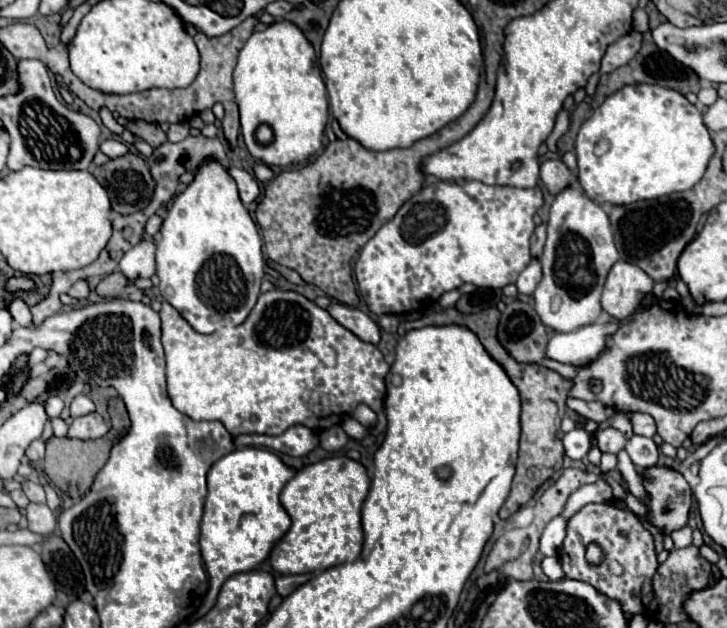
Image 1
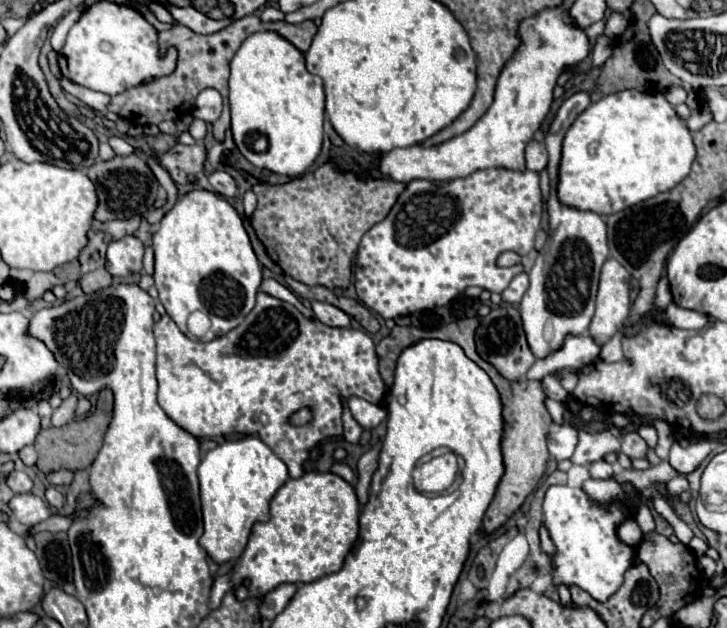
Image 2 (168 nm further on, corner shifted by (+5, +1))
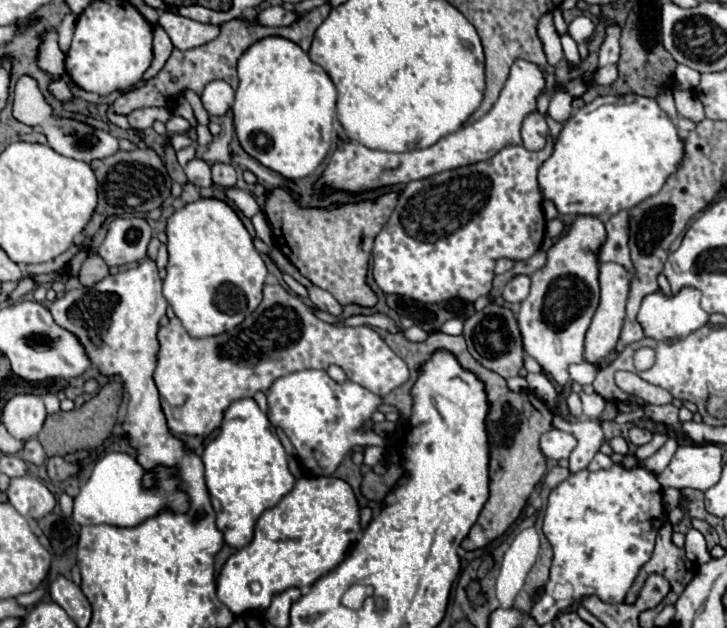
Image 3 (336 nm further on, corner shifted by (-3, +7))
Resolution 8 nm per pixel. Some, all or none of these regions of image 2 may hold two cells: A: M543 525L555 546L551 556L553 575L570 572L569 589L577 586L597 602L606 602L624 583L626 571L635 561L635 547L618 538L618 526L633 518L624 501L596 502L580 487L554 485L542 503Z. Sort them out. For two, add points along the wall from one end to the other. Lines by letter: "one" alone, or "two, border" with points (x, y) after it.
A: one

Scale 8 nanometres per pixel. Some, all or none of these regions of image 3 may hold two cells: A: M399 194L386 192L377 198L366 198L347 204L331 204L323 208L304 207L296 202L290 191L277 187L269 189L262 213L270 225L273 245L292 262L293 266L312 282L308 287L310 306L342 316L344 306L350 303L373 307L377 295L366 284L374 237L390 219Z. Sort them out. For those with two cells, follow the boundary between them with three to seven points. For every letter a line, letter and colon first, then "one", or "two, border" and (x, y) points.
A: two, border (312, 285), (317, 285), (328, 291), (343, 306)

